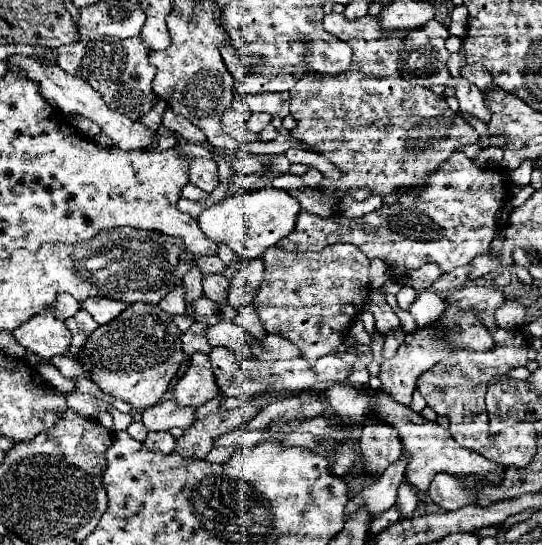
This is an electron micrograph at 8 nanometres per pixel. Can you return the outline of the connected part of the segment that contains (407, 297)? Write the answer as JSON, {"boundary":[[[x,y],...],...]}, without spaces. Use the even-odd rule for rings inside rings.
{"boundary":[[[404,285],[404,287],[400,289],[400,293],[396,295],[396,297],[398,297],[398,307],[400,307],[400,309],[410,309],[410,305],[412,305],[414,299],[416,299],[416,295],[418,295],[416,289]]]}

